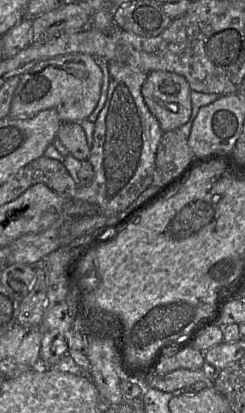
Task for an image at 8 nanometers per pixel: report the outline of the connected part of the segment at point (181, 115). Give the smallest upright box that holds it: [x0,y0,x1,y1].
[141,70,191,132]

